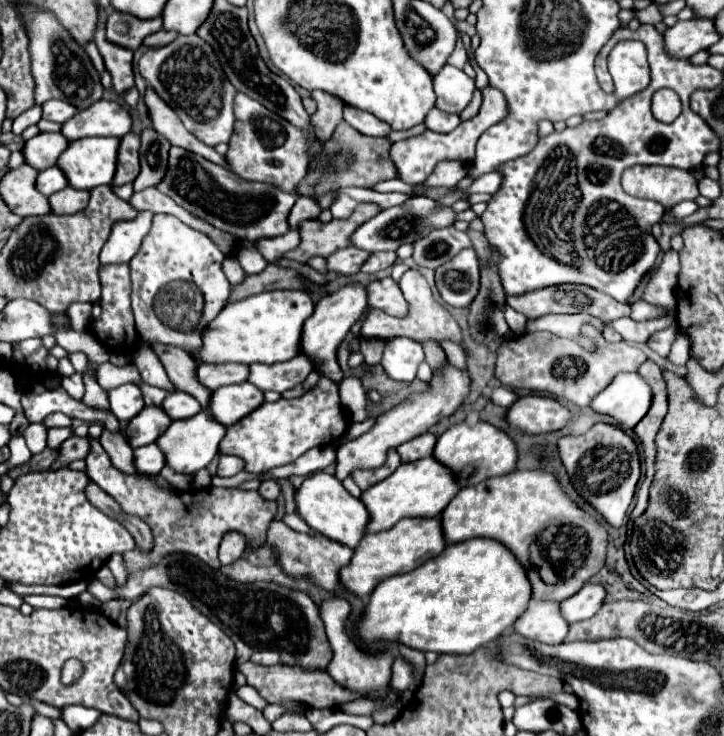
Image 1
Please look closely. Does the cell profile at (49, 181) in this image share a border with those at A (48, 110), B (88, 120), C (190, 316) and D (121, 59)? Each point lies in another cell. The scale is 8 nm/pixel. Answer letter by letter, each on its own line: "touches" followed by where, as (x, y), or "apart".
A: apart
B: apart
C: apart
D: apart

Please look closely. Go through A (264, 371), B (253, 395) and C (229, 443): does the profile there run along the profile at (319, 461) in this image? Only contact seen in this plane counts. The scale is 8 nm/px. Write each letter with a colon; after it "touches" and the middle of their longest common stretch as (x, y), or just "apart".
A: apart
B: apart
C: touches (299, 456)

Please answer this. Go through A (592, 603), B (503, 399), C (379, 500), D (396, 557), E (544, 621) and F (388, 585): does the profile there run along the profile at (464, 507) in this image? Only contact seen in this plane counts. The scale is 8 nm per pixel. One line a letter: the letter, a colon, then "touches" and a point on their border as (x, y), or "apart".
A: touches (575, 592)
B: apart
C: touches (449, 502)
D: touches (441, 530)
E: touches (545, 599)
F: touches (508, 552)

